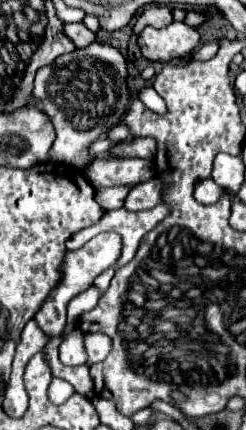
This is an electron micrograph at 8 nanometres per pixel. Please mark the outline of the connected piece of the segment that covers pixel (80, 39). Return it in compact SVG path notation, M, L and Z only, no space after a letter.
M78 22L78 24L66 24L64 26L64 32L66 36L70 36L74 40L74 44L78 48L86 48L88 44L92 44L96 40L96 34L92 30L86 28L84 22Z

